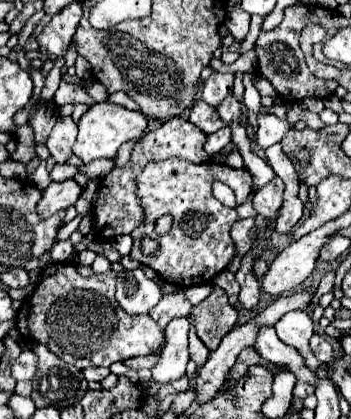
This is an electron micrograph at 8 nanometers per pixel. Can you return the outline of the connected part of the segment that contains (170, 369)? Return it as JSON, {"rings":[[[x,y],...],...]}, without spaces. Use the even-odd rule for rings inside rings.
{"rings":[[[186,316],[174,318],[166,326],[166,346],[160,352],[160,360],[152,368],[152,380],[168,384],[186,372],[188,364],[188,330],[190,320]]]}

